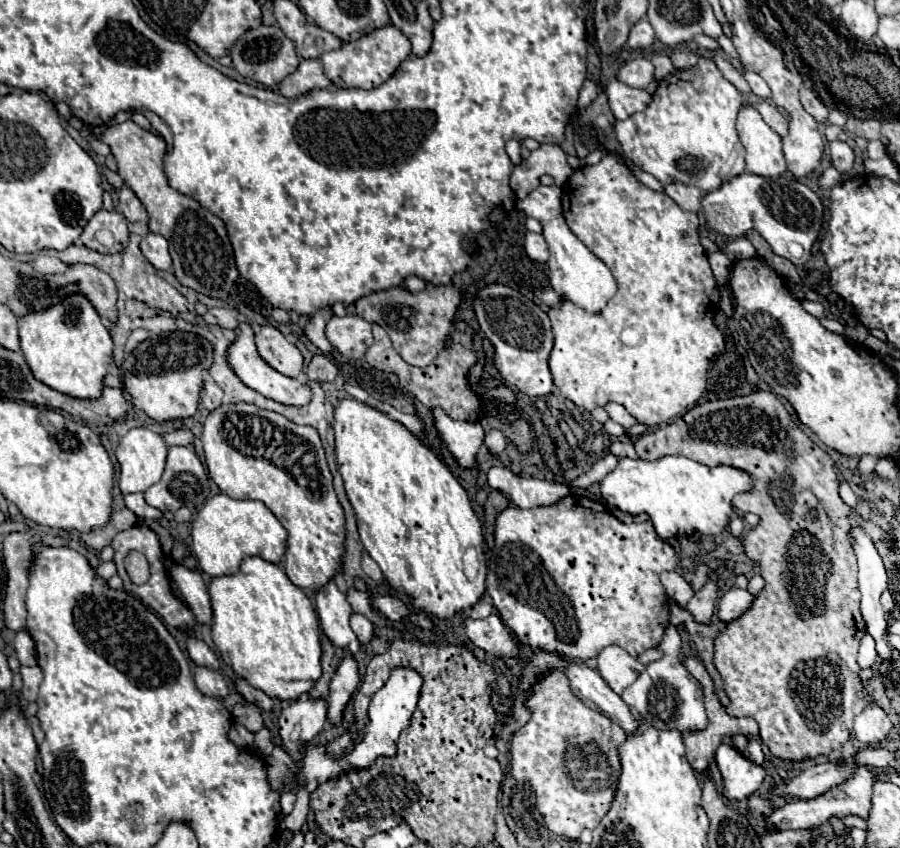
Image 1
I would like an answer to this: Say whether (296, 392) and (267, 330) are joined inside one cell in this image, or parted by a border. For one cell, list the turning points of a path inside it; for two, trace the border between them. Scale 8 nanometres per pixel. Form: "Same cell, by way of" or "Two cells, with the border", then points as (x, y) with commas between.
Two cells, with the border (255, 334), (255, 343), (260, 356), (274, 370), (290, 378), (300, 378)

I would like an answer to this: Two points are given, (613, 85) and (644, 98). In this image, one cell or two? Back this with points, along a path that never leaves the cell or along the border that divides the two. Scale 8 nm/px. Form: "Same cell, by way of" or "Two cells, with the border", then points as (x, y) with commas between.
Same cell, by way of (627, 92)

